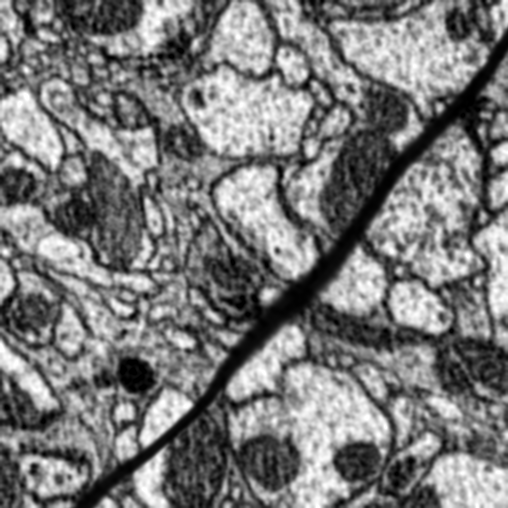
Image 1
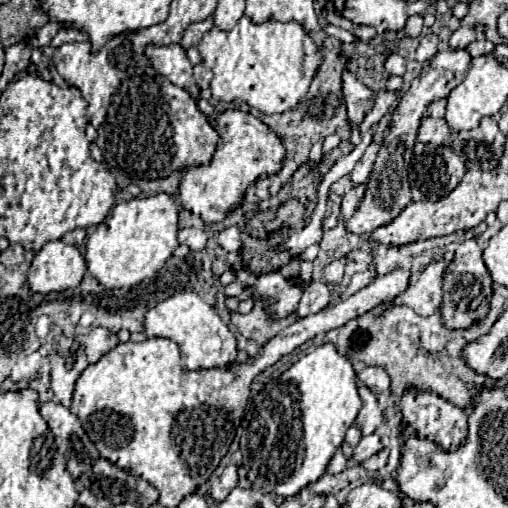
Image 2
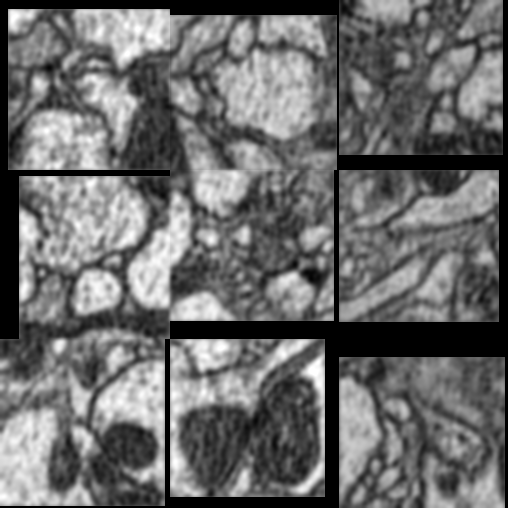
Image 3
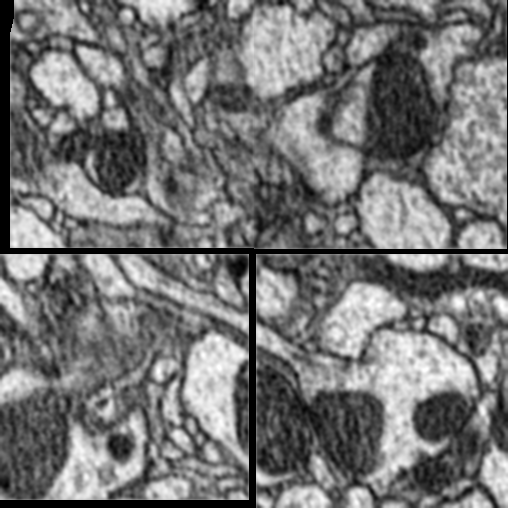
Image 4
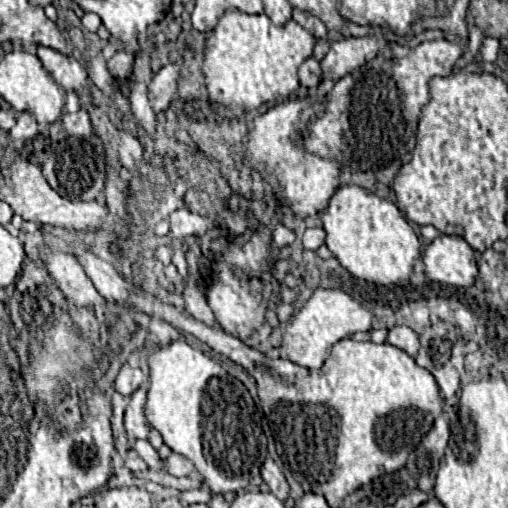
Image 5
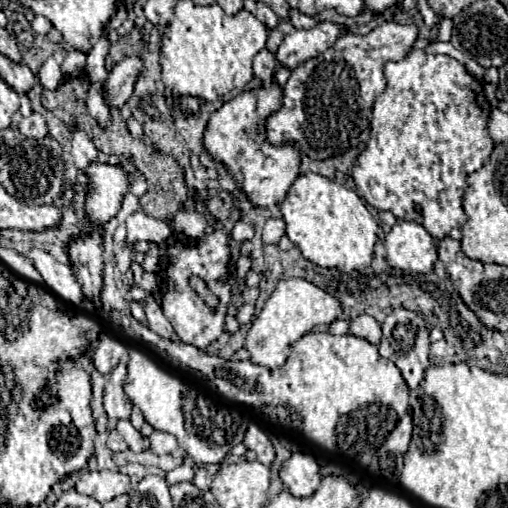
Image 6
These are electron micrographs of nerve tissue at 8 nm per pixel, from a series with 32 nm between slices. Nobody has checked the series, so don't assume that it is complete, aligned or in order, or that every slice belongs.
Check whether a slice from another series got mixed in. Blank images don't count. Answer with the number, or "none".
none

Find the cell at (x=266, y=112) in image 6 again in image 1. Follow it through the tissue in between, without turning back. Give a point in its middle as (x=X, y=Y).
(x=249, y=200)

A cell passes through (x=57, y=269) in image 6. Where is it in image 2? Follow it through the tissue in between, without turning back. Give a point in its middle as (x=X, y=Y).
(x=170, y=426)

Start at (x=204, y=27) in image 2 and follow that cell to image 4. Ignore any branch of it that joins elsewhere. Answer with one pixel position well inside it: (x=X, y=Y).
(x=342, y=17)

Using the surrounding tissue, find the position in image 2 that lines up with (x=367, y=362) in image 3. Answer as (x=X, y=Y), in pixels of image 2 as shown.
(x=347, y=332)

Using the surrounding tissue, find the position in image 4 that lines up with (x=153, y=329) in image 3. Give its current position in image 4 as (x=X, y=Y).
(x=431, y=291)

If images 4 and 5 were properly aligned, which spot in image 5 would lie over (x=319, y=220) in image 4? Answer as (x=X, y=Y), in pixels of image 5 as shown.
(x=287, y=234)

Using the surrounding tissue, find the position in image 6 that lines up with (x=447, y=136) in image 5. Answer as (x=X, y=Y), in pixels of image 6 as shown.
(x=403, y=122)

